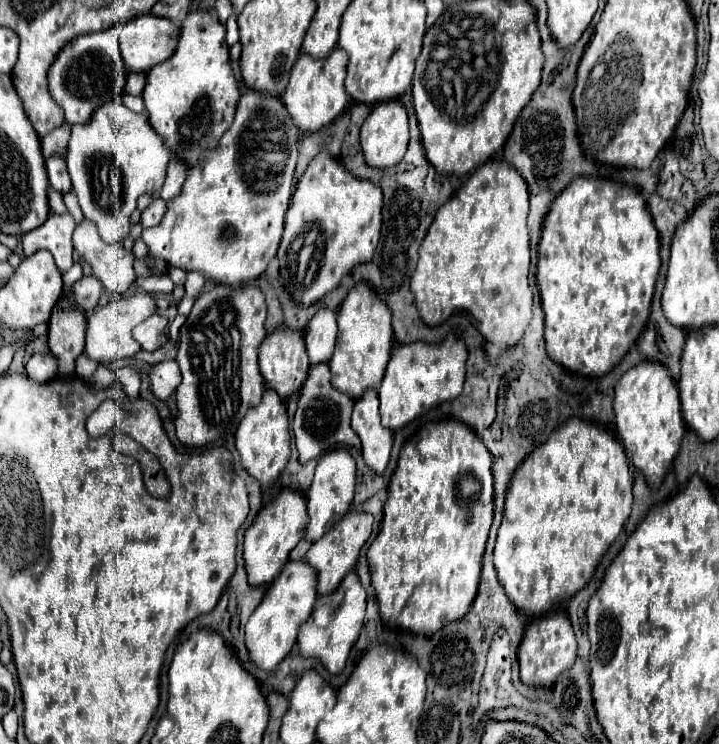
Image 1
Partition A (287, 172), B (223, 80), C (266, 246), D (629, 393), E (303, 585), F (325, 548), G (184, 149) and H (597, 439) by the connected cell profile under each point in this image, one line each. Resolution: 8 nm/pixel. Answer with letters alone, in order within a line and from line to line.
A C
B G
D
E
F
H

